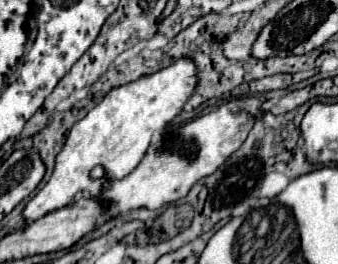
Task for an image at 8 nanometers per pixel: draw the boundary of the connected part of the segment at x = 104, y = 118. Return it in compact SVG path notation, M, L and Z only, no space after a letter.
M181 58L181 60L173 62L167 68L161 68L159 72L141 76L135 82L129 82L129 84L113 88L95 108L91 108L87 112L85 118L81 118L79 122L75 122L75 126L71 128L69 138L67 138L63 150L57 156L57 164L55 164L55 170L53 170L49 182L25 206L23 216L27 218L27 222L33 222L33 220L37 220L37 218L41 218L41 216L45 216L45 214L49 214L53 210L59 210L59 208L71 204L77 192L89 190L93 198L99 196L99 190L101 190L103 182L101 180L91 180L91 176L89 176L91 170L97 164L105 166L109 178L123 178L129 172L133 172L137 168L137 164L141 162L141 158L143 158L143 154L145 154L145 150L147 150L153 134L161 132L183 110L185 102L191 98L191 94L195 92L195 88L197 88L197 64L195 64L193 58Z

